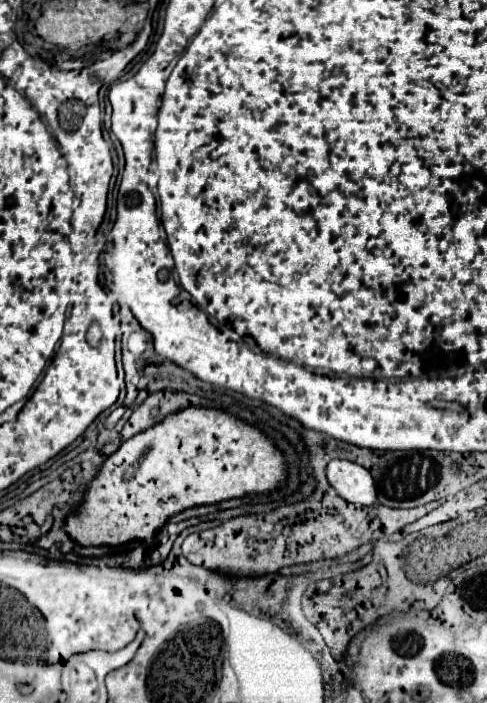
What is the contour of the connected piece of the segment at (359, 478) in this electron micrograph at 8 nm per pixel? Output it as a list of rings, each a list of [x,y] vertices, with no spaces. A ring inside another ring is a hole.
[[[340,459],[330,461],[326,467],[326,477],[328,483],[334,487],[334,491],[350,503],[372,505],[376,501],[374,479],[370,471],[358,463]]]

